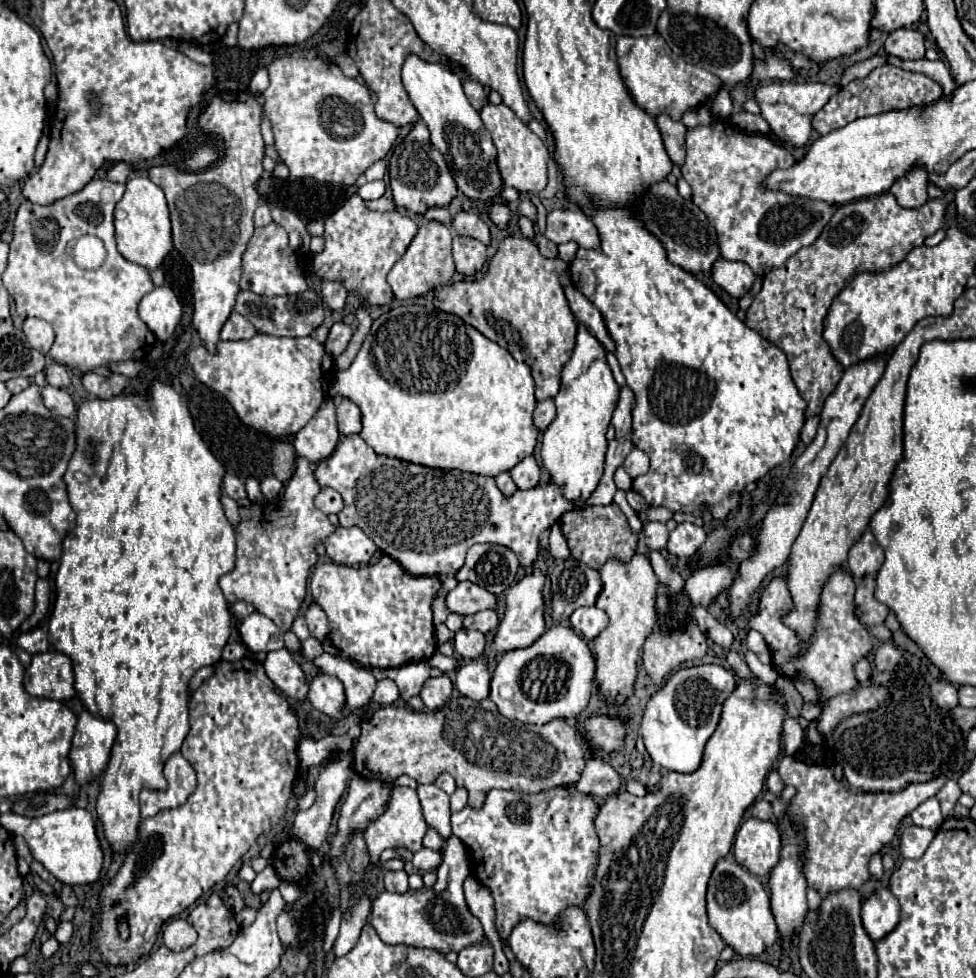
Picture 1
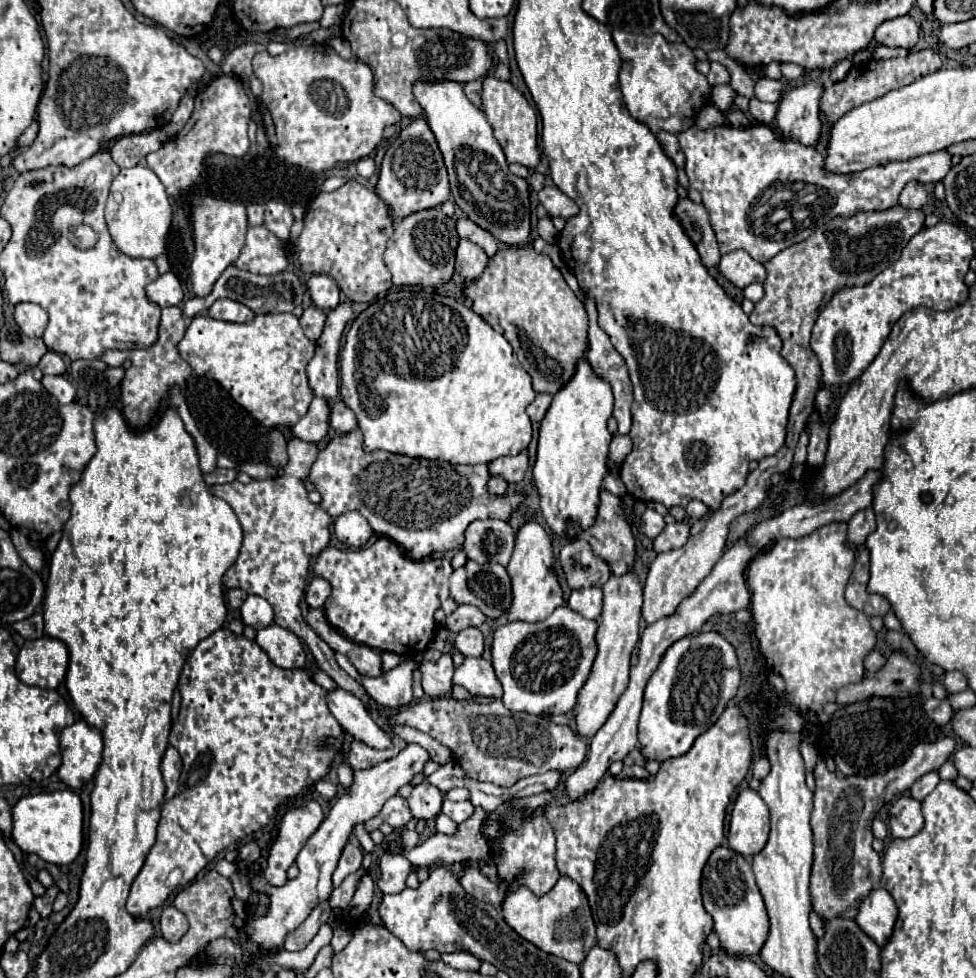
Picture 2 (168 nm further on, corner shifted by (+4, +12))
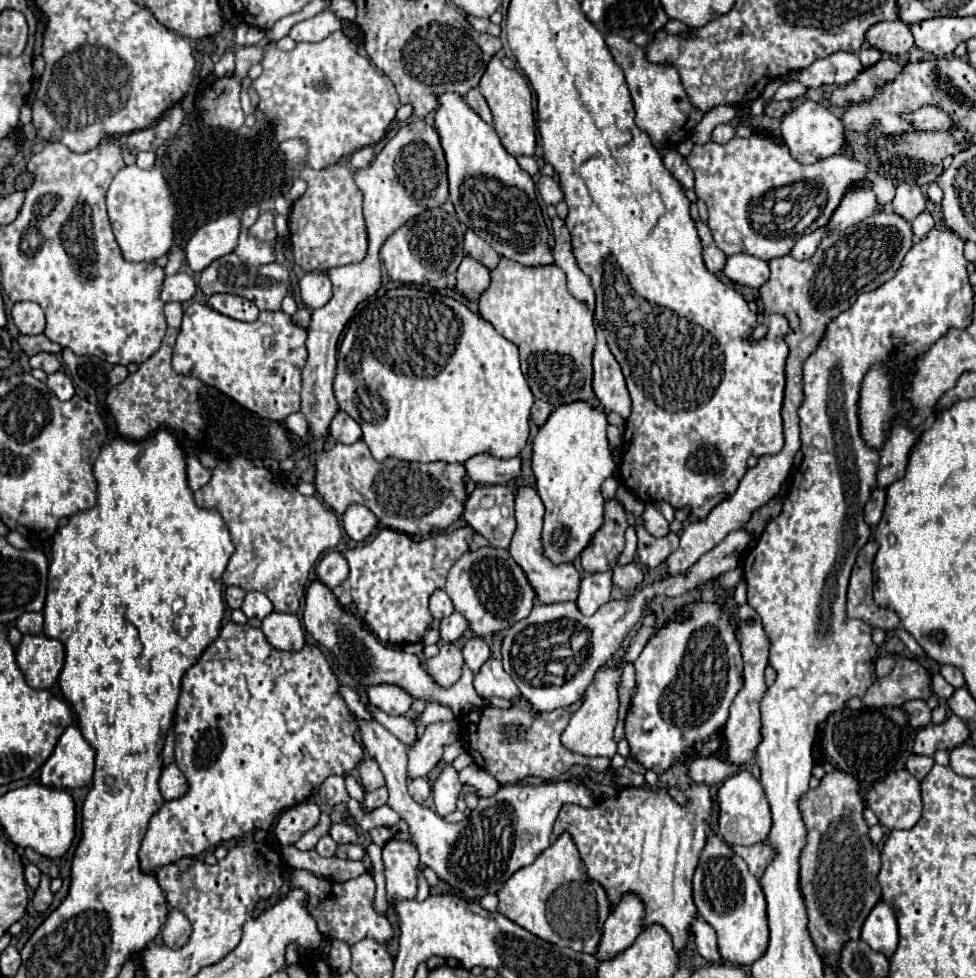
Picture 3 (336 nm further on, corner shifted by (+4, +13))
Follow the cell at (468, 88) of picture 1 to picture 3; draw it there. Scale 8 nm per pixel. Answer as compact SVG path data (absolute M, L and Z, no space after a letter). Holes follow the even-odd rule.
M470 89L468 95L466 95L466 103L470 105L470 109L474 113L478 113L486 123L492 123L492 113L490 113L490 107L486 103L486 99L482 97L482 93L478 89Z

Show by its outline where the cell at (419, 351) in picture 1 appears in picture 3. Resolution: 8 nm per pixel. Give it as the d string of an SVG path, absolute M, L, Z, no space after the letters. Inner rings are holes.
M398 287L388 289L382 297L372 299L364 309L360 309L352 321L348 323L348 329L344 333L344 339L338 347L338 365L336 365L336 379L334 379L334 395L338 399L338 405L342 411L346 411L364 431L364 441L372 451L372 457L376 461L386 461L388 457L400 459L400 461L446 461L446 463L464 463L466 459L488 453L498 459L510 459L516 457L524 447L528 439L528 417L530 407L534 403L532 391L522 375L520 369L519 350L514 343L504 339L488 321L484 321L480 315L472 313L466 305L460 301L440 295L436 291L424 291L416 287Z

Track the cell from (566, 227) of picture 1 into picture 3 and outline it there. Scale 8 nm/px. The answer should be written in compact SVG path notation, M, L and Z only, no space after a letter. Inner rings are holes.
M540 175L538 183L536 183L536 189L540 191L544 203L548 203L548 205L556 205L558 201L564 199L564 195L562 195L562 191L560 191L560 185L558 185L552 177Z

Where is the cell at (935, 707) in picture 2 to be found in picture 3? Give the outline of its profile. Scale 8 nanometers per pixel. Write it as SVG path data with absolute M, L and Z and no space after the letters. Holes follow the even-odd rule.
M916 699L916 701L906 701L906 703L902 705L902 709L906 711L908 723L910 723L912 727L926 727L926 725L930 725L930 715L932 715L932 711L928 709L928 705L926 705L924 701L920 701L920 699Z

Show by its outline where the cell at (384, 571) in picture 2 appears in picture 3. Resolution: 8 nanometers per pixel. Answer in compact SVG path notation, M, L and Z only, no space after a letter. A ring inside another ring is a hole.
M470 525L420 539L384 527L374 541L344 553L350 565L350 575L340 587L334 589L334 595L342 605L354 607L354 613L364 619L382 643L418 643L432 621L428 611L430 595L444 587L450 567L468 549L474 535L476 531Z

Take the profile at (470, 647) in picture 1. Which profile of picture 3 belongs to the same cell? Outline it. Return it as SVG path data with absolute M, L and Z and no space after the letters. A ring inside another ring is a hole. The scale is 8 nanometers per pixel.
M472 637L466 641L462 653L464 653L464 661L470 667L470 671L478 673L480 667L484 665L484 661L488 661L488 657L490 657L490 647L486 645L484 639Z

